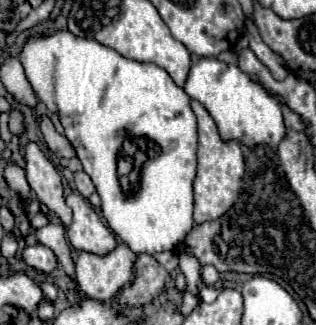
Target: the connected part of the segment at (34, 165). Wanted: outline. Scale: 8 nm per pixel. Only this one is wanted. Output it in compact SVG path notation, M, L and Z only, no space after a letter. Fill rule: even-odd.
M28 142L24 148L24 160L26 160L26 180L36 194L36 198L52 210L64 226L70 226L72 222L72 210L66 206L62 196L62 180L52 162L44 156L44 152L38 148L36 142Z

